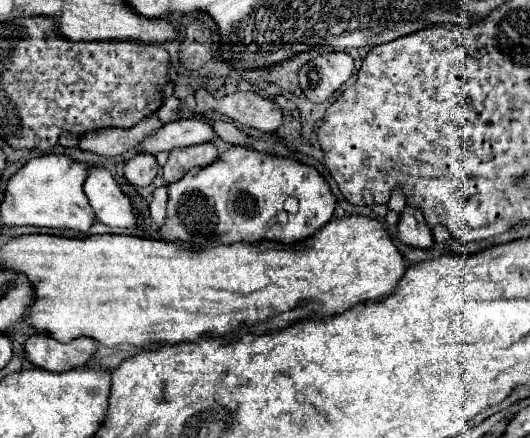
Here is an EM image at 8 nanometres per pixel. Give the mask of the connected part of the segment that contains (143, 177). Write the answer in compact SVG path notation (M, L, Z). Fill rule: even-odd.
M137 154L125 164L125 178L129 184L145 188L149 186L159 172L159 164L153 154Z

